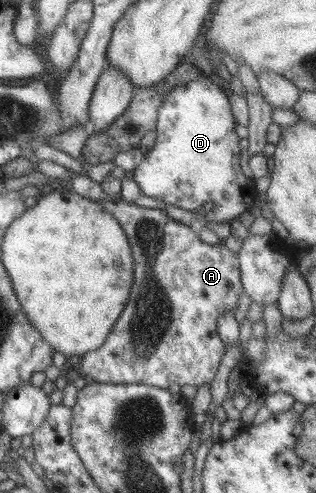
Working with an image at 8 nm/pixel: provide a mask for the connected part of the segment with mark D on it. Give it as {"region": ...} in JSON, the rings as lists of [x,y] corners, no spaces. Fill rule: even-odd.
{"region":[[[202,76],[195,81],[189,81],[187,83],[182,83],[181,85],[176,85],[167,96],[163,99],[163,104],[159,106],[157,110],[156,117],[156,128],[154,132],[156,133],[154,146],[151,148],[149,153],[146,153],[142,160],[135,166],[133,170],[132,180],[137,184],[139,191],[145,197],[153,197],[153,199],[159,199],[167,205],[173,205],[179,207],[179,209],[184,209],[185,211],[191,211],[193,213],[200,213],[203,215],[204,219],[208,221],[214,221],[215,223],[229,223],[232,219],[235,219],[237,215],[247,211],[249,200],[244,200],[245,195],[252,195],[253,181],[241,172],[239,168],[239,148],[237,134],[233,131],[233,125],[236,124],[232,113],[230,112],[230,104],[228,101],[227,91],[221,90],[220,85],[215,85],[212,79],[207,76]],[[214,203],[215,208],[210,208],[209,205]]]}

